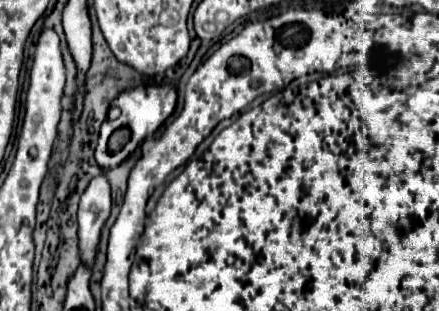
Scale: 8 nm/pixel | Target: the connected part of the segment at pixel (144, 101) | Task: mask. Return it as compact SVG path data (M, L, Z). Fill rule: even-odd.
M141 86L141 88L129 88L129 92L121 92L121 96L117 96L117 100L113 100L113 106L121 108L121 116L117 120L105 120L101 126L101 136L99 136L99 144L95 148L95 160L101 168L109 170L117 164L121 164L143 140L147 134L153 134L175 110L175 102L177 102L177 88L175 86ZM127 126L131 130L131 140L119 150L119 152L109 152L109 136L121 128Z

